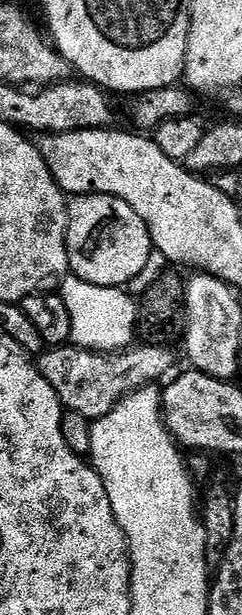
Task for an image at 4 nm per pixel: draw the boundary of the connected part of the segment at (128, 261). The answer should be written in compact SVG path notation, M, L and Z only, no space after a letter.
M88 193L86 197L73 197L68 202L69 206L69 226L67 227L67 255L69 256L69 268L72 276L83 279L87 283L95 283L99 287L118 287L128 286L128 281L133 281L145 268L149 265L149 256L154 256L155 250L153 240L149 234L147 223L143 223L143 219L139 219L139 215L135 215L135 207L127 207L127 203L123 203L123 199L112 197L111 195L103 195L102 193Z

